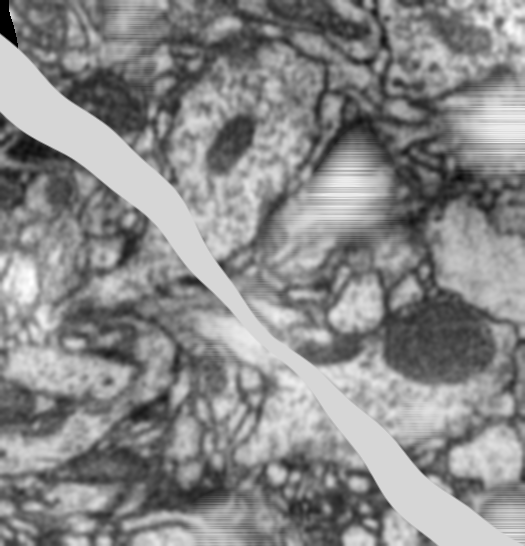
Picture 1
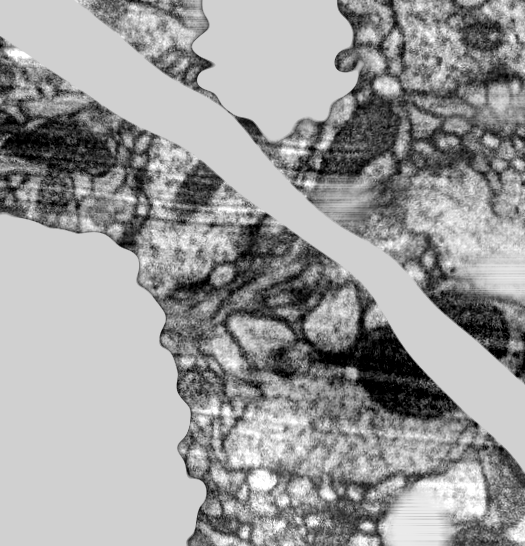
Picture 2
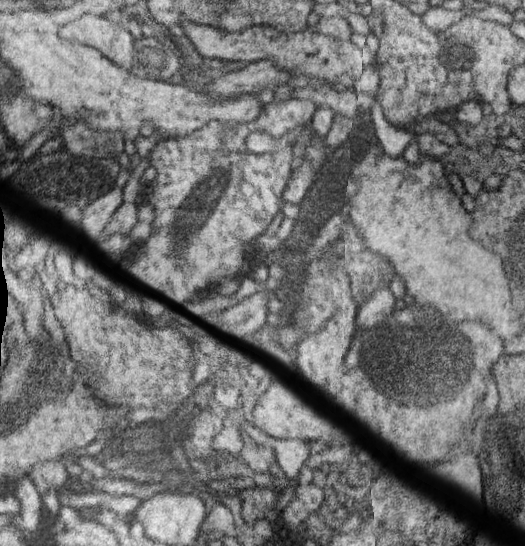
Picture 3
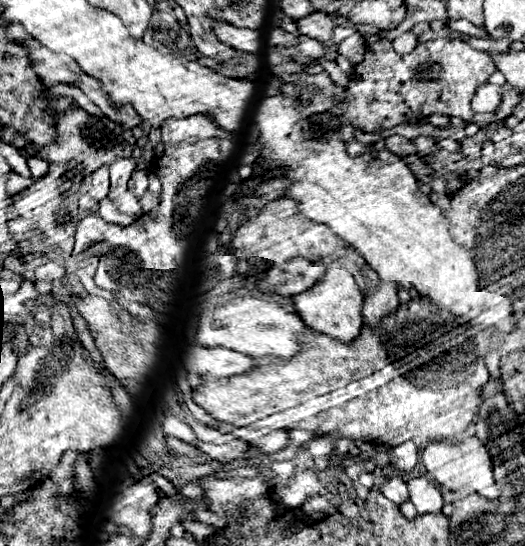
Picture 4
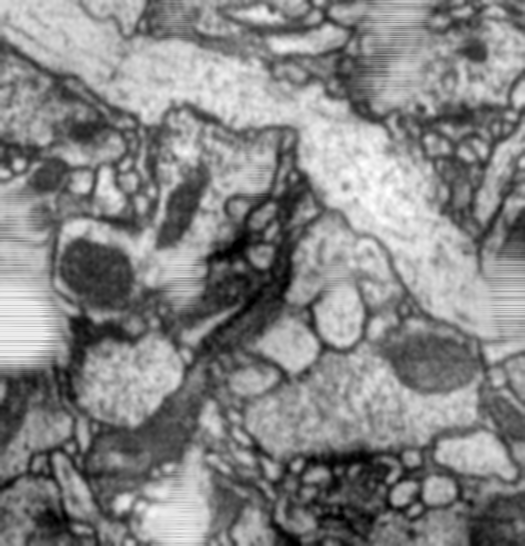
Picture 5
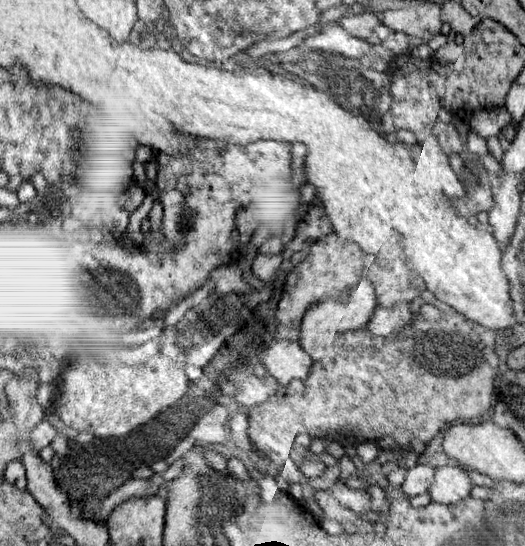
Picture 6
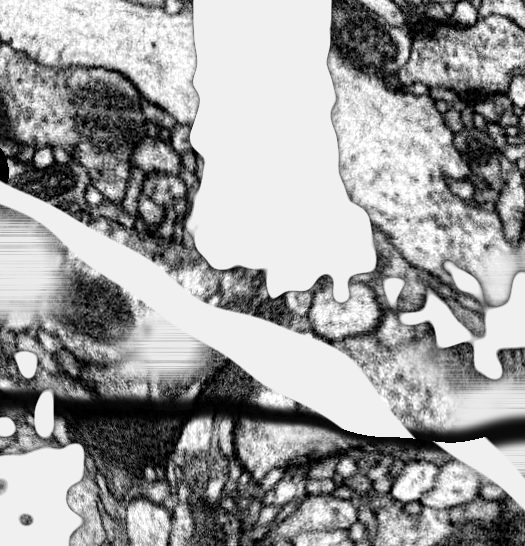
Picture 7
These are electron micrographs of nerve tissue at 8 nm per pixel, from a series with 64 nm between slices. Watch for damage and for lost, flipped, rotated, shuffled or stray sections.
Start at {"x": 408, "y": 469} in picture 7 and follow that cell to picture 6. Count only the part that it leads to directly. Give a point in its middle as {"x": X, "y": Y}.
{"x": 419, "y": 480}

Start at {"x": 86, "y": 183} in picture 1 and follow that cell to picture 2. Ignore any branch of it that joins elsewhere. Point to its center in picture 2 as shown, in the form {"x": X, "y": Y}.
{"x": 83, "y": 181}

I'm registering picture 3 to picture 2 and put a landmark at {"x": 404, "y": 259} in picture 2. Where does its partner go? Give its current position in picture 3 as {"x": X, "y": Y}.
{"x": 377, "y": 280}

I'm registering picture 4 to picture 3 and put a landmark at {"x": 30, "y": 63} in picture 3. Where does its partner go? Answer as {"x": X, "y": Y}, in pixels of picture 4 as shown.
{"x": 47, "y": 14}

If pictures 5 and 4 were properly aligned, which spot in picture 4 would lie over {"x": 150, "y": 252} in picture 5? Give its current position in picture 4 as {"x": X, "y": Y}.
{"x": 163, "y": 249}

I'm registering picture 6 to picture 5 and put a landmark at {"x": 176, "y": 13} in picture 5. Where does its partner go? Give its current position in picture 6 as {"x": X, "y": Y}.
{"x": 165, "y": 30}

